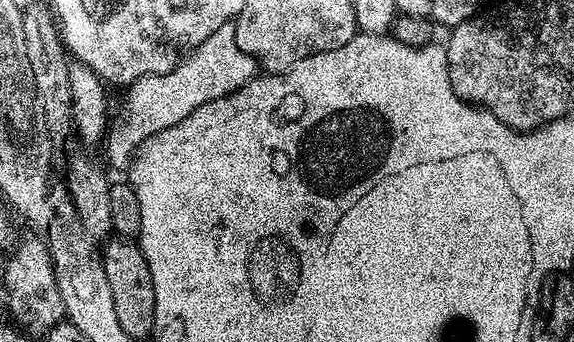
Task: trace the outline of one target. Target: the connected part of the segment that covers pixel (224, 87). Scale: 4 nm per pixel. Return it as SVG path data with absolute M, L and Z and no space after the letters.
M234 25L217 28L217 32L213 32L209 40L205 40L196 50L191 51L181 65L173 68L173 72L141 76L141 80L126 87L127 107L123 110L123 123L120 124L119 130L112 129L105 139L106 165L112 171L130 171L135 151L147 143L149 136L165 132L165 128L173 128L173 124L181 124L181 120L185 120L189 112L201 108L201 104L209 104L209 100L217 100L221 96L237 92L237 88L251 81L256 74L254 60L245 52L241 52L241 48L237 48Z

